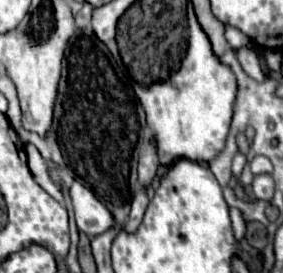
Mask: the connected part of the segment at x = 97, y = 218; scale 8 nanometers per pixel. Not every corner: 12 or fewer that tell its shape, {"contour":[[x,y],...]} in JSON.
{"contour":[[74,180],[71,195],[79,231],[93,237],[113,225],[109,209]]}

